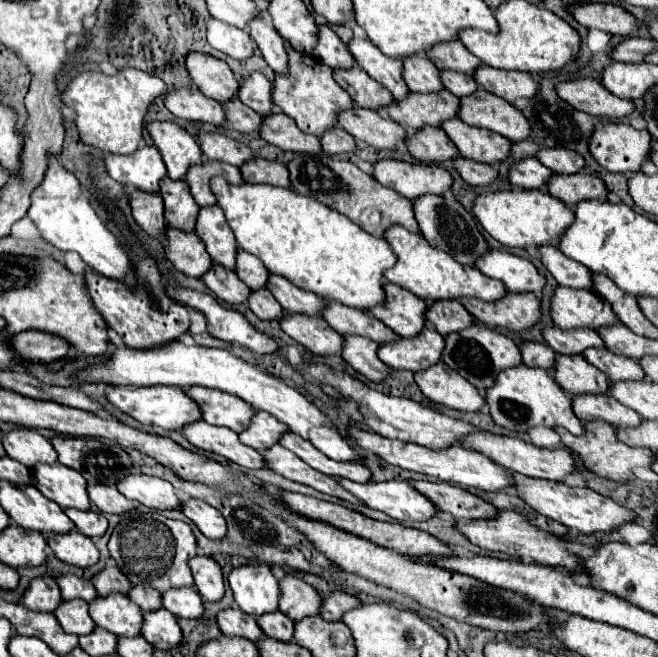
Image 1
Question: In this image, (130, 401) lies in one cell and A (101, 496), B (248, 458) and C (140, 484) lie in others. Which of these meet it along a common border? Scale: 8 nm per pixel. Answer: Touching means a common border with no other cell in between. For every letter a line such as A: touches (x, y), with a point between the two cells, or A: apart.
A: apart
B: touches (189, 422)
C: apart

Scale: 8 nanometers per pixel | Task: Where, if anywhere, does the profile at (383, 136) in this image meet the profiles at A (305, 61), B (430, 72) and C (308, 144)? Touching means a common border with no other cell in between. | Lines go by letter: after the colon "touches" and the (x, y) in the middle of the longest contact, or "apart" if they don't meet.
A: touches (342, 112)
B: apart
C: apart

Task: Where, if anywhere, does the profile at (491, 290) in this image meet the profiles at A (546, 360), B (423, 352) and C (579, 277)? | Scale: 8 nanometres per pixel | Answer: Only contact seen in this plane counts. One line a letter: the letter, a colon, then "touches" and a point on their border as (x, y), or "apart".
A: apart
B: apart
C: apart

